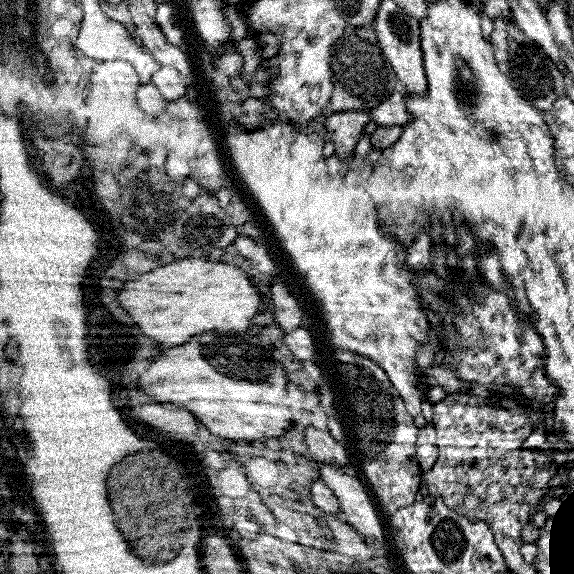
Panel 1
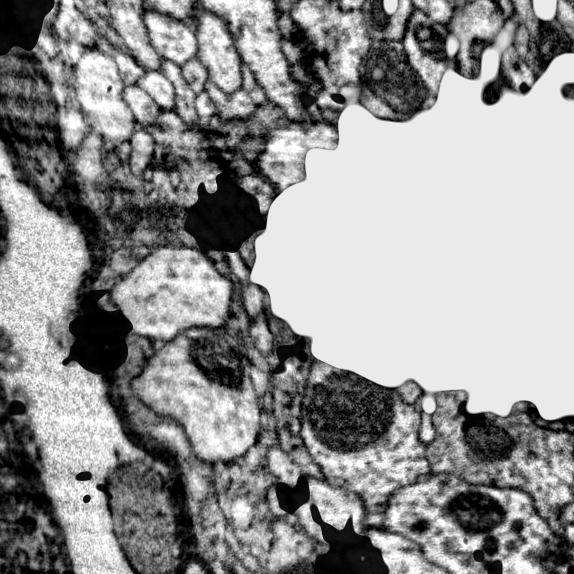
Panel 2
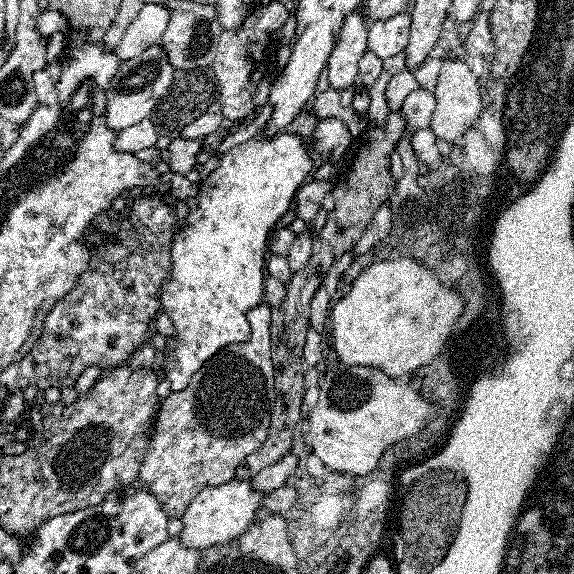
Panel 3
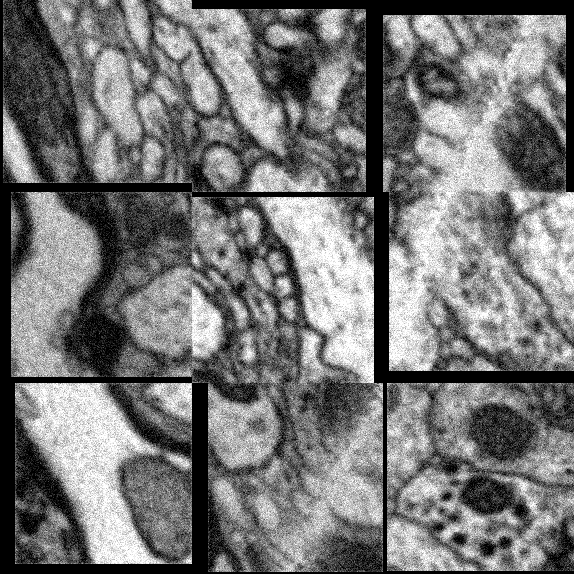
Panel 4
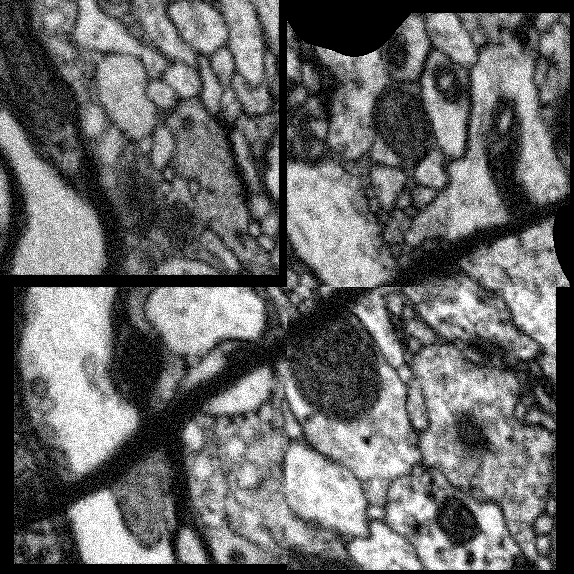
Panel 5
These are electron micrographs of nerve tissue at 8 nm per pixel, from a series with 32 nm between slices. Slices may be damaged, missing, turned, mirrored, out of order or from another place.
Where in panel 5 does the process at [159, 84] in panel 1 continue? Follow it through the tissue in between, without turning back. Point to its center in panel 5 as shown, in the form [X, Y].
[188, 83]

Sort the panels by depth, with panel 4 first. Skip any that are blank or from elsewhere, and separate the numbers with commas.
4, 3, 2, 5, 1

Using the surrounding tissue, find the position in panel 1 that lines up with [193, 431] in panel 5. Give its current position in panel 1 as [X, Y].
[215, 455]

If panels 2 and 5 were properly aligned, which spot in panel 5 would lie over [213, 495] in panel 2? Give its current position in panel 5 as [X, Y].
[215, 453]

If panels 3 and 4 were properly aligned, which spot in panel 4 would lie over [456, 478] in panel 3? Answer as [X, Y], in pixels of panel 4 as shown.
[131, 468]

